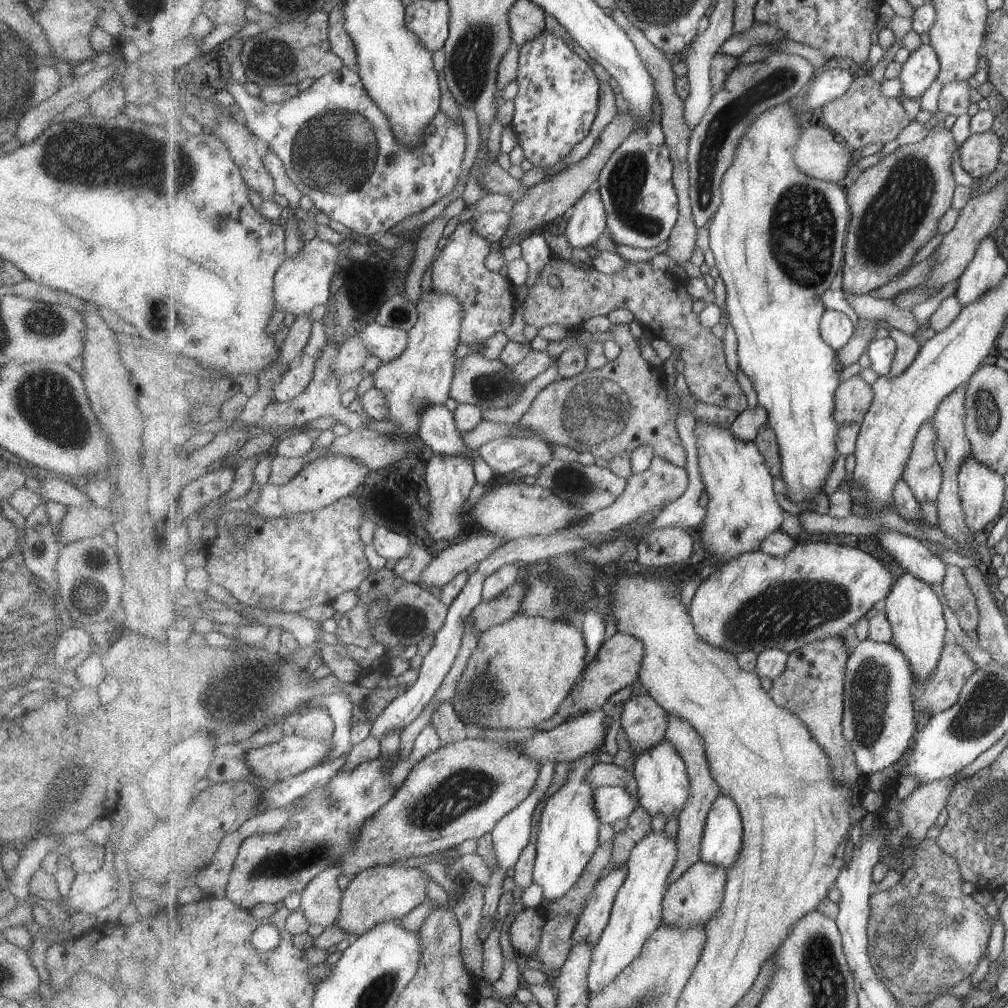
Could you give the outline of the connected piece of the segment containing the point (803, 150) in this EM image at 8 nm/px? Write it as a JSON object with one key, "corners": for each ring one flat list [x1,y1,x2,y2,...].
{"corners":[[804,126,795,151,798,167,813,178,847,184,847,174,861,158,827,126]]}

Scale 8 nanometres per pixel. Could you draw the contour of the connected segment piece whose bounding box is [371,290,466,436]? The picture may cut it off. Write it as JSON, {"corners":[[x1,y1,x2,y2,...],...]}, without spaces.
{"corners":[[443,291,422,292,419,302,416,304,419,318,417,324,408,332,410,334,410,344,406,352,399,358,388,363,382,363,381,366,372,372,374,386,382,390,388,402,388,418,400,430,400,433,411,435,418,434,420,414,429,405,446,404,450,399,450,390,456,373,458,356,456,351,462,344,462,322,466,317,466,308,457,295]]}

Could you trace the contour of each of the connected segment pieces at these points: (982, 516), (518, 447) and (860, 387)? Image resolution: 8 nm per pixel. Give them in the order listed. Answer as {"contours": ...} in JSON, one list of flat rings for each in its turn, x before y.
{"contours":[[[971,455,959,473,962,503,971,531,983,530,1004,513,1007,484,1003,475]],[[505,437,484,444,478,453,493,470,493,475,499,475,515,473,527,463,541,463,545,466,554,458,553,448,552,444,539,437]],[[855,370,847,374,837,389,834,419,840,425,850,425,853,423,859,423,861,425,866,412,871,408,874,401,875,389,861,378,860,373]]]}

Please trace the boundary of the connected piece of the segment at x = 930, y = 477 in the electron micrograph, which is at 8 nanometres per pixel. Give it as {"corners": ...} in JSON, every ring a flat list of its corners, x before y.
{"corners":[[933,420,919,429,911,458,902,478,909,483,917,500,921,502,938,499,944,481,944,470,936,455,938,430]]}

